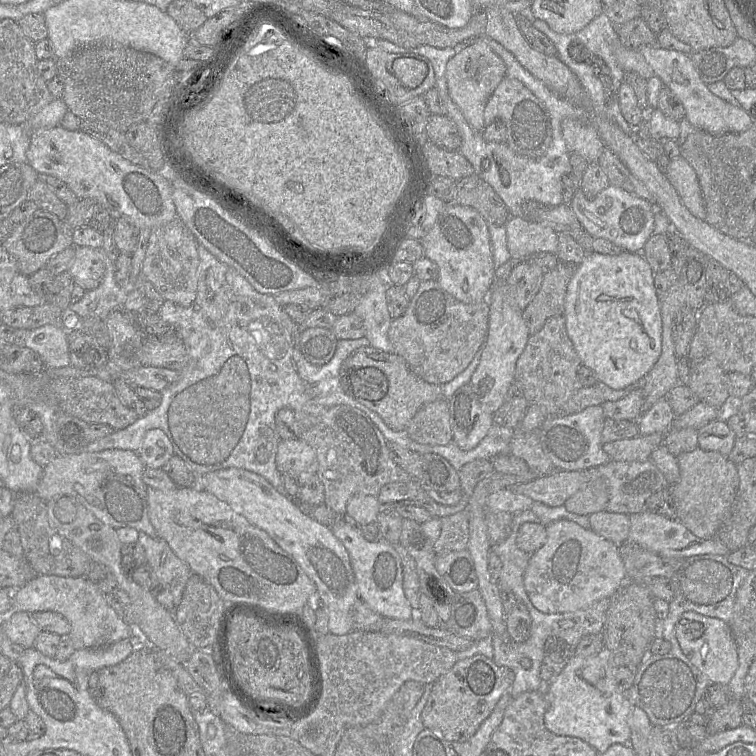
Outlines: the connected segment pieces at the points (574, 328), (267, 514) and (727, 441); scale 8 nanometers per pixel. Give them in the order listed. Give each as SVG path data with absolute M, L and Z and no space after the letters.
M622 251L617 255L604 255L597 252L587 253L582 262L577 265L568 283L564 301L564 317L568 336L582 364L594 372L597 381L603 382L614 390L638 385L660 357L662 349L661 302L657 297L654 286L654 271L641 253L630 253L627 251Z
M228 468L209 472L198 477L198 485L265 531L297 561L316 586L320 605L328 615L330 633L345 635L353 630L352 608L358 598L357 586L349 554L331 527L303 513L290 497L279 493L264 477L244 469Z
M725 415L698 429L698 448L715 451L728 457L733 449L736 435L728 426Z

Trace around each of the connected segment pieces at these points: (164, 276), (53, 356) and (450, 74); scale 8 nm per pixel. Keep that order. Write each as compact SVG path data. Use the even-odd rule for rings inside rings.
M180 218L151 229L142 276L149 280L165 300L188 307L196 298L198 285L198 245L195 236Z
M46 324L30 330L24 347L40 356L45 369L70 366L68 334L61 325Z
M487 37L474 39L469 45L448 60L446 81L453 102L459 107L469 125L477 131L484 130L484 109L488 99L506 75L503 60L486 43Z

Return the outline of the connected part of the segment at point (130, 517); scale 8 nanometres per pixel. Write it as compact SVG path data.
M131 450L58 454L43 467L43 475L34 493L45 501L58 494L72 495L104 524L114 529L134 528L157 538L148 514L148 487L142 479L145 468L138 453Z

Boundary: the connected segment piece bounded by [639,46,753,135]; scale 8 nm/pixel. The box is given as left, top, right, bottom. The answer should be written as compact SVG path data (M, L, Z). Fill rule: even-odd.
M644 46L639 51L652 67L655 76L661 79L664 87L681 102L685 110L685 118L696 130L721 135L744 132L753 124L750 115L744 109L725 102L709 91L696 72L690 56L657 46Z

